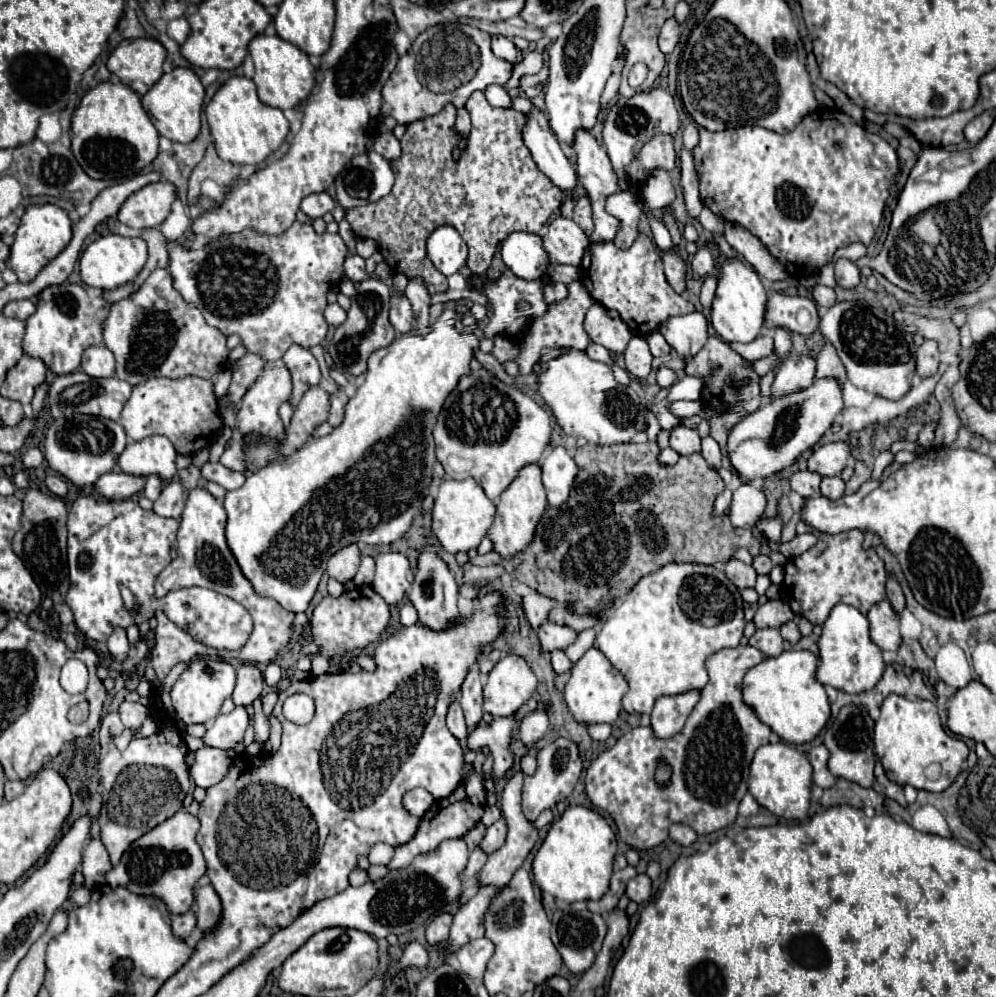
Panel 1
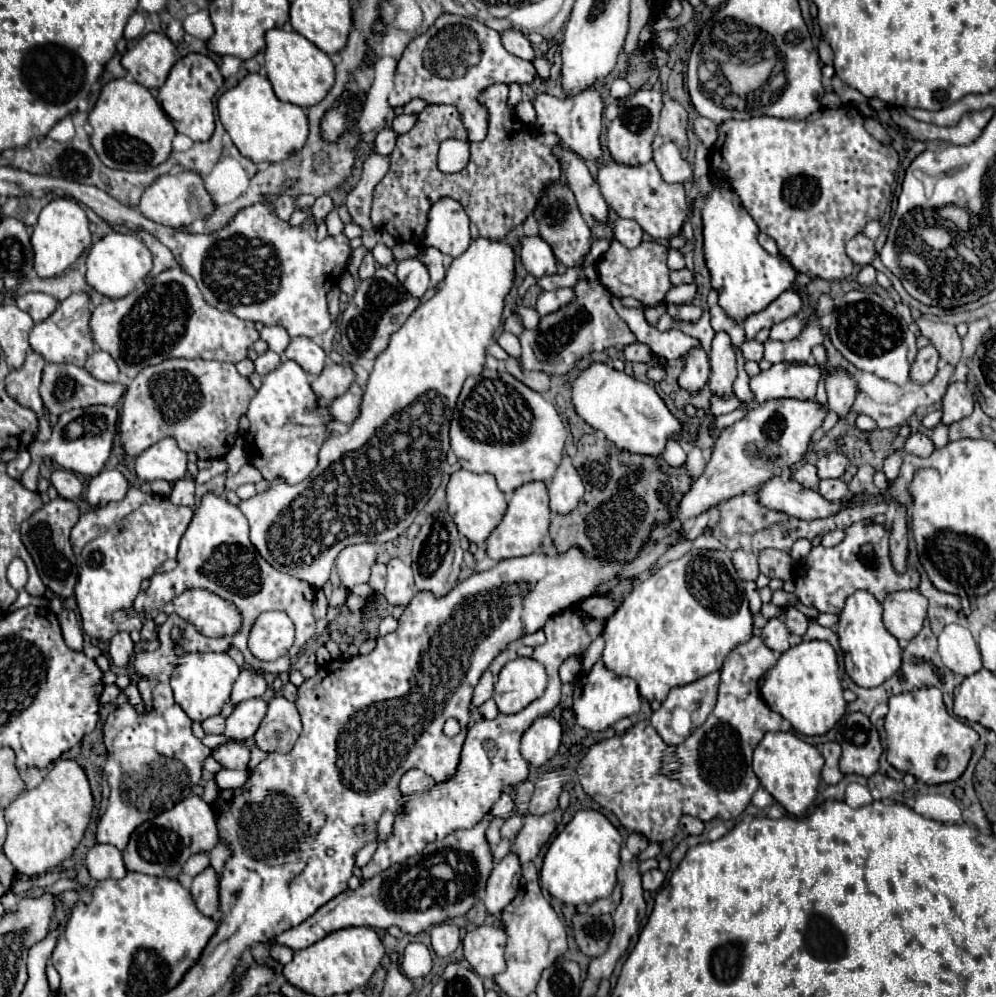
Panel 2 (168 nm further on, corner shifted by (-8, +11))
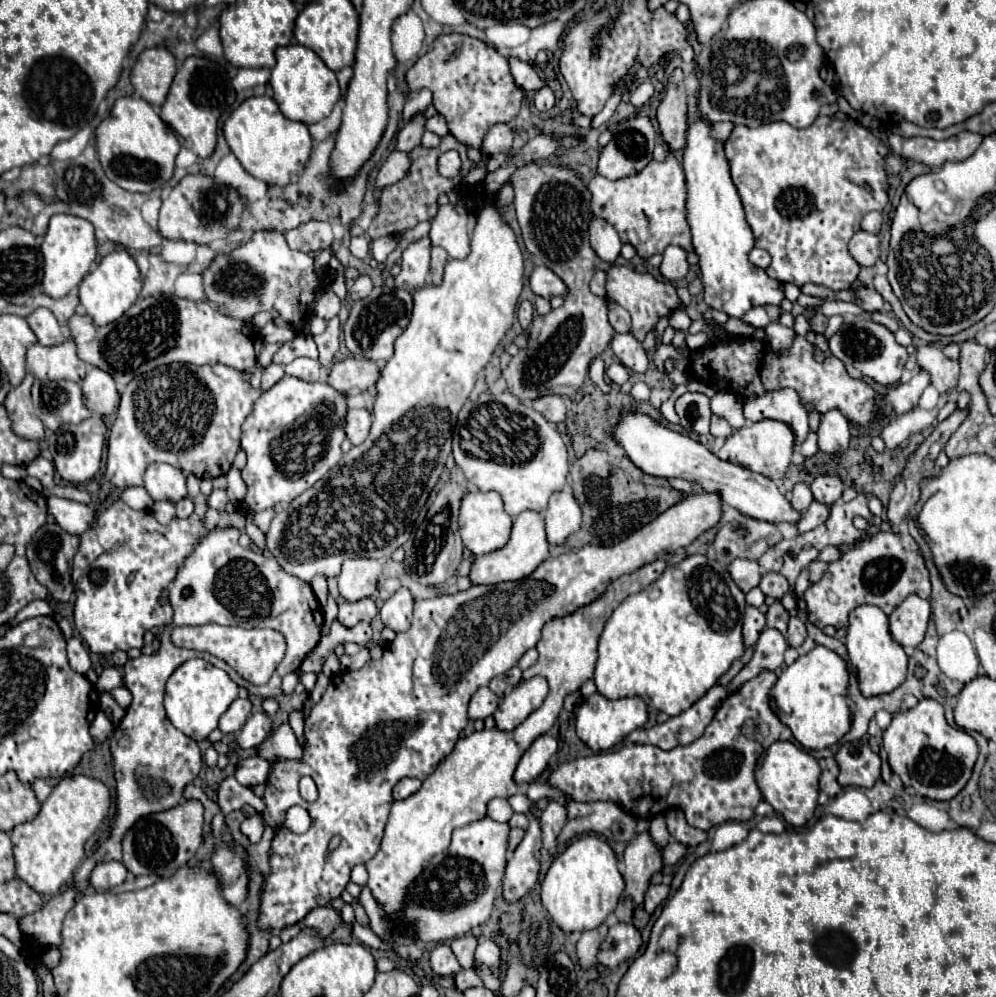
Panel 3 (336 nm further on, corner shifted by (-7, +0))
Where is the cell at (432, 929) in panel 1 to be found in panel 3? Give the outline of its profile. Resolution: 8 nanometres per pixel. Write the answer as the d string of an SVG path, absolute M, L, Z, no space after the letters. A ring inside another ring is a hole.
M438 944L430 952L430 966L438 976L456 976L462 970L448 944Z

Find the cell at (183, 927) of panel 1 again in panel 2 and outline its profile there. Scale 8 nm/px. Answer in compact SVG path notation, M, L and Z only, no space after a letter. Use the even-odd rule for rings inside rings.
M211 865L205 871L201 871L191 883L191 895L195 899L195 905L207 917L211 915L211 903L217 903L217 889L219 889L219 875Z

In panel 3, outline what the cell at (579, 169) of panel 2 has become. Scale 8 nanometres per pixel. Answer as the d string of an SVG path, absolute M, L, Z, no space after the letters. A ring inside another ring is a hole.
M592 218L588 224L588 232L590 232L590 244L596 250L596 254L606 262L614 262L622 248L622 242L614 226L602 218Z

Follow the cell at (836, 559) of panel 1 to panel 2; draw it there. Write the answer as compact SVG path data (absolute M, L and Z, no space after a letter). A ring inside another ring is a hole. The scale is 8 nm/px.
M871 519L853 523L845 531L845 539L835 547L817 545L809 557L799 561L793 571L795 595L807 607L815 607L819 613L841 613L845 601L855 591L869 591L877 601L883 601L889 593L903 589L917 589L921 583L919 571L907 563L907 571L901 575L893 569L889 559L889 531Z

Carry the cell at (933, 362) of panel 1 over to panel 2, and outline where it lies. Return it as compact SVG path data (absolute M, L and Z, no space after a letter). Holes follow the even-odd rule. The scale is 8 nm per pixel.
M927 345L923 349L919 349L913 365L911 365L911 381L915 383L929 383L935 373L937 373L937 363L939 363L939 355L937 355L937 349L933 345Z

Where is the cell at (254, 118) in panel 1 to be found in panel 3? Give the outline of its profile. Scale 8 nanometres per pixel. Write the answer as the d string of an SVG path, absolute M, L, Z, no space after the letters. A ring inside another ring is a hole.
M252 96L244 100L226 118L222 132L230 150L240 160L244 170L268 184L278 184L278 186L288 184L290 174L300 172L304 168L312 150L312 138L308 134L306 124L284 118L274 98L268 96Z

